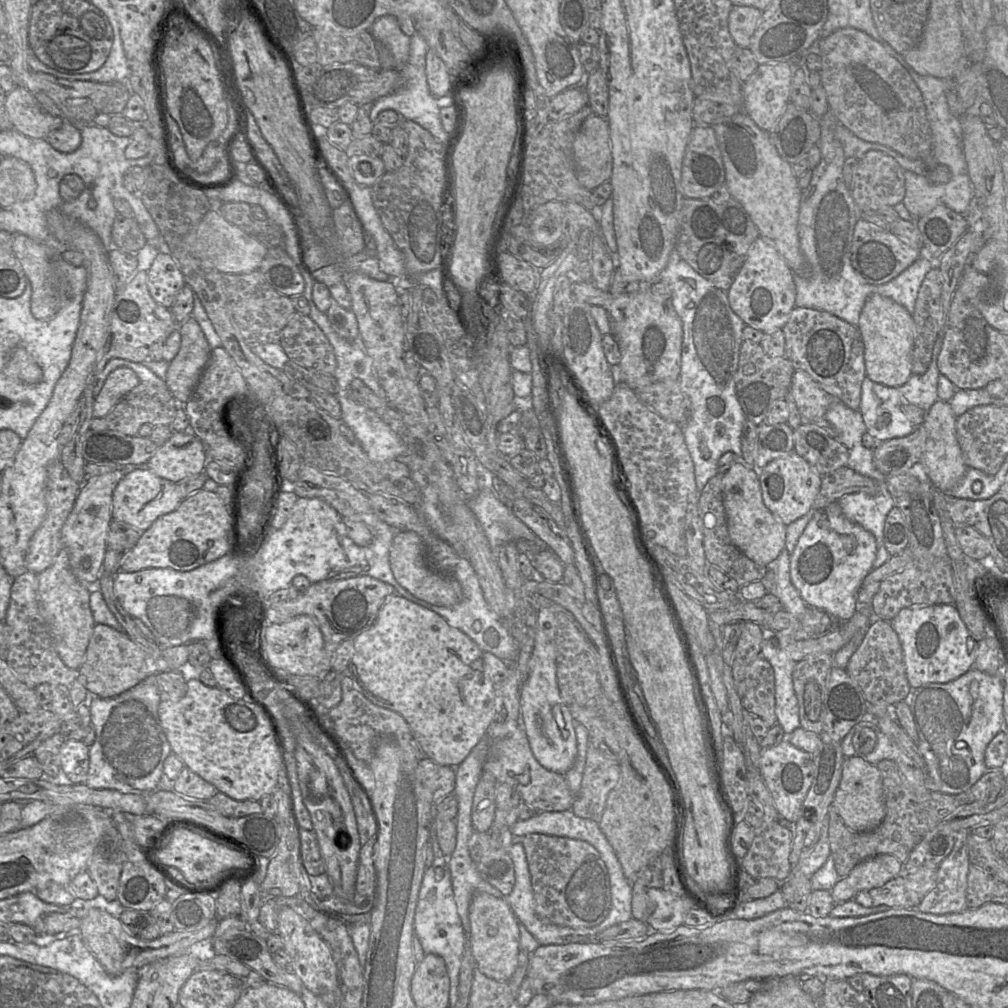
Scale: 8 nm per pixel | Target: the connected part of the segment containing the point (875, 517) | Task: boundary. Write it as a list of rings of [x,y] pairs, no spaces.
[[[884,488],[874,495],[851,493],[843,496],[838,503],[849,520],[873,534],[877,544],[873,568],[881,567],[891,556],[884,544],[885,520],[889,511],[895,507],[890,493]]]

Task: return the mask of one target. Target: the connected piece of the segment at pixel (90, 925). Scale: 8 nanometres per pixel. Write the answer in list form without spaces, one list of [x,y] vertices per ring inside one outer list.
[[[89,908],[82,912],[80,930],[85,946],[100,962],[107,974],[119,976],[130,968],[141,969],[173,956],[188,955],[189,949],[202,941],[211,941],[217,928],[217,920],[211,920],[206,926],[194,931],[178,931],[146,941],[133,937],[119,920],[99,908]]]

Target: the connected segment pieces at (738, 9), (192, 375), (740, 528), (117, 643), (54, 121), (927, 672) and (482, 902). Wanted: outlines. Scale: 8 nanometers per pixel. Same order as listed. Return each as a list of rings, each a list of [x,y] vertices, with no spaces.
[[[736,6],[729,14],[729,32],[738,47],[749,48],[763,11],[751,6]]]
[[[190,317],[177,326],[181,345],[169,363],[166,385],[180,405],[191,397],[203,371],[208,365],[211,347],[198,322]]]
[[[733,463],[723,474],[723,496],[728,530],[734,545],[759,565],[767,566],[774,562],[785,548],[787,526],[765,506],[758,470]]]
[[[95,624],[83,664],[79,668],[85,688],[91,695],[114,698],[135,687],[151,675],[163,671],[178,671],[188,662],[188,645],[161,647],[159,657],[153,657],[134,643],[123,631]]]
[[[22,85],[7,93],[5,107],[13,129],[31,138],[47,139],[50,132],[64,123],[62,117],[46,113],[33,93]]]
[[[954,604],[909,607],[890,622],[897,633],[911,688],[929,683],[947,683],[973,668],[978,642],[973,638]]]
[[[486,892],[473,895],[469,905],[469,923],[472,953],[476,966],[488,978],[506,982],[513,976],[520,952],[519,921],[505,896],[496,897]]]

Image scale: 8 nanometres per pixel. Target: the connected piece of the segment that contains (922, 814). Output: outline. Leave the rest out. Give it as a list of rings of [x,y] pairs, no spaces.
[[[884,759],[876,764],[880,771],[886,814],[882,823],[868,832],[850,830],[838,815],[836,808],[828,807],[828,842],[835,869],[840,878],[845,878],[860,862],[877,855],[888,854],[896,857],[901,863],[906,862],[914,847],[926,834],[958,807],[974,801],[970,791],[960,794],[946,794],[931,791],[926,786],[912,786],[903,777],[897,763]]]

